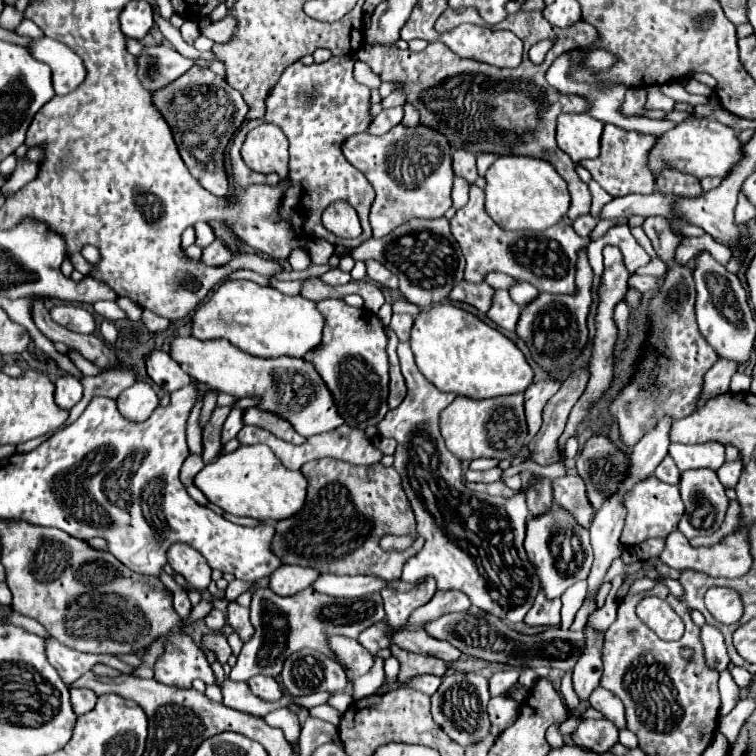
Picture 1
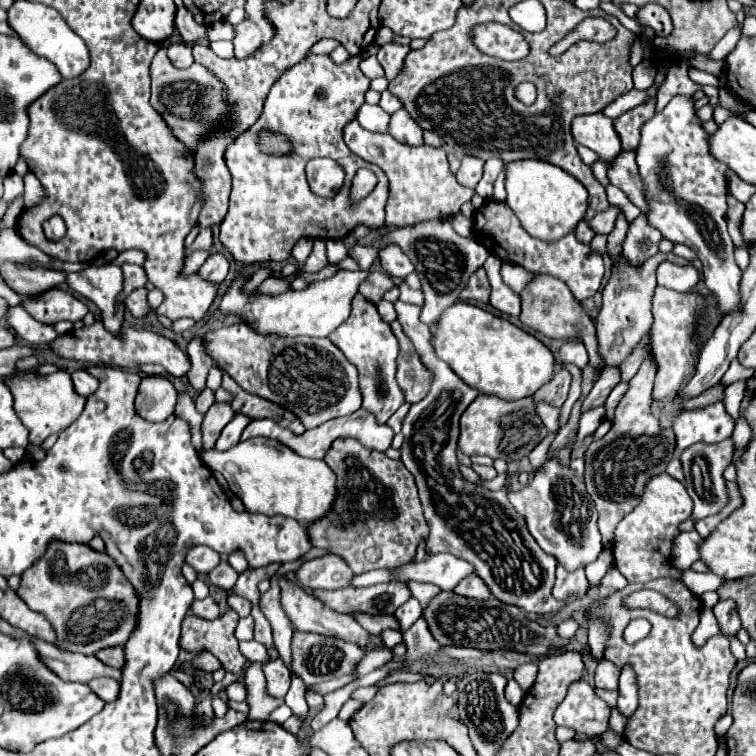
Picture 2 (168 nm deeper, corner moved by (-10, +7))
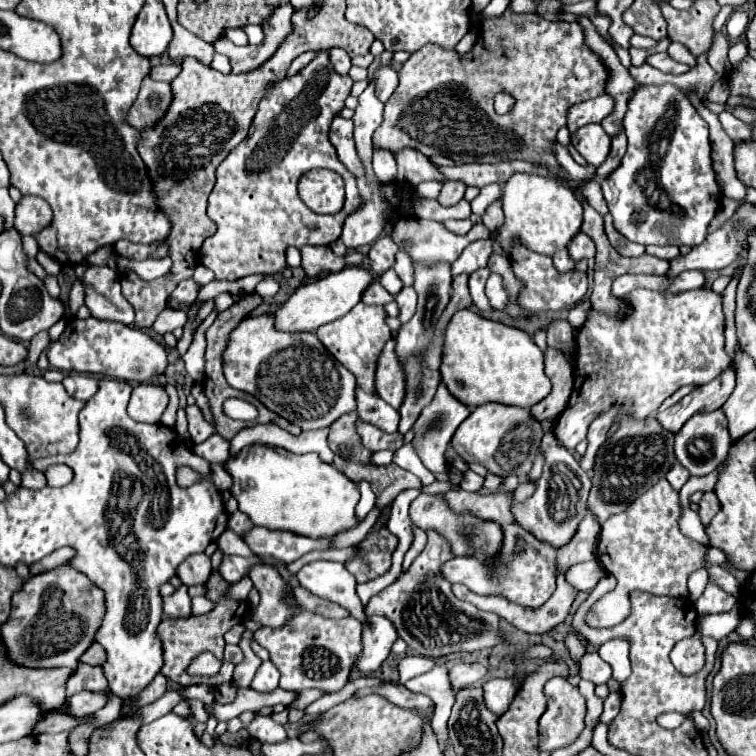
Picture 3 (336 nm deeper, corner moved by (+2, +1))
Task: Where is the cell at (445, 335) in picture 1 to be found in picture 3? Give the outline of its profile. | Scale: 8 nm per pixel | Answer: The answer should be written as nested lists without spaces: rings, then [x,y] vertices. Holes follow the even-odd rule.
[[[470,310],[456,312],[446,326],[440,374],[442,374],[446,388],[468,408],[476,408],[486,402],[500,402],[500,404],[508,404],[508,406],[530,408],[550,394],[550,380],[544,374],[544,354],[534,344],[534,340],[518,328],[510,328],[500,322],[492,322]]]

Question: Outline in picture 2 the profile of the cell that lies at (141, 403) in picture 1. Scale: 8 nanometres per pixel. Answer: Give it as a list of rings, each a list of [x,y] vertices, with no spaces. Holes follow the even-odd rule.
[[[146,376],[136,396],[136,412],[150,422],[162,422],[174,414],[178,392],[164,376]]]

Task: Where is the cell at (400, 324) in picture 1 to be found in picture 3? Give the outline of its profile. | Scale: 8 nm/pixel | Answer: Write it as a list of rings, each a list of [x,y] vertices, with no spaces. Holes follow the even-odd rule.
[[[388,270],[384,276],[380,276],[380,284],[382,284],[392,296],[396,296],[396,294],[400,292],[400,288],[402,288],[402,282],[400,282],[400,278],[396,276],[394,270]]]

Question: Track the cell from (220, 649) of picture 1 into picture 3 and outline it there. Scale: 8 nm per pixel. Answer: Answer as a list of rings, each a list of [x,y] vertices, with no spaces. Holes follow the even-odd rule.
[[[212,574],[210,580],[208,580],[208,598],[216,602],[216,608],[208,614],[202,614],[202,616],[190,616],[190,618],[178,618],[178,620],[172,620],[172,618],[166,618],[162,620],[160,624],[160,640],[164,644],[164,668],[166,670],[166,678],[170,678],[172,682],[180,684],[180,686],[192,686],[192,684],[210,684],[210,686],[216,686],[216,684],[222,684],[222,682],[228,682],[232,680],[232,670],[234,666],[228,664],[224,660],[224,632],[230,630],[234,626],[234,618],[236,618],[236,610],[238,610],[238,604],[240,602],[234,602],[234,600],[226,600],[226,598],[220,598],[222,592],[228,588],[228,584],[224,584],[224,580],[220,578],[220,574]],[[202,652],[212,652],[218,660],[222,660],[222,668],[216,676],[190,676],[186,670],[190,666],[190,662],[202,654]]]

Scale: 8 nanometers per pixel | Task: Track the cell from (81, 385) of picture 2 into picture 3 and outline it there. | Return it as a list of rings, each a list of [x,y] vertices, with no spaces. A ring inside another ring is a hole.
[[[66,374],[62,380],[66,392],[76,398],[86,402],[88,398],[92,398],[96,394],[96,384],[98,378],[96,376],[80,376],[80,374]]]

